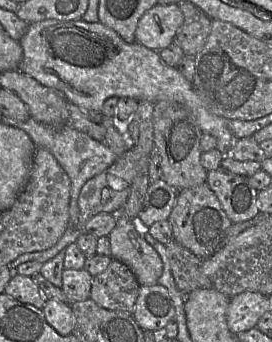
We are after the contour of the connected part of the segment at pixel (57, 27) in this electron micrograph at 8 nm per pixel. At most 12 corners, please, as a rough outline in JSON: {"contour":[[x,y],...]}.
{"contour":[[47,19],[18,71],[101,114],[109,97],[187,109],[216,148],[236,140],[158,51],[100,22]]}

